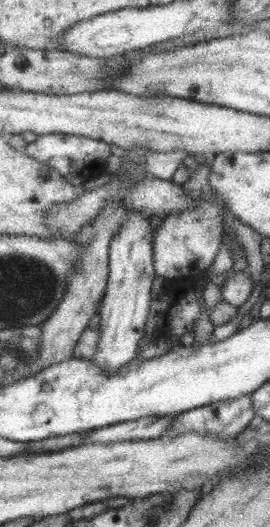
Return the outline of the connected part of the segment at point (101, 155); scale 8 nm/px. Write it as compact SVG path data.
M52 133L44 136L37 135L33 142L26 143L23 152L24 155L35 158L47 167L58 171L72 186L88 187L90 179L106 172L106 160L110 156L110 145L104 141L84 136Z

